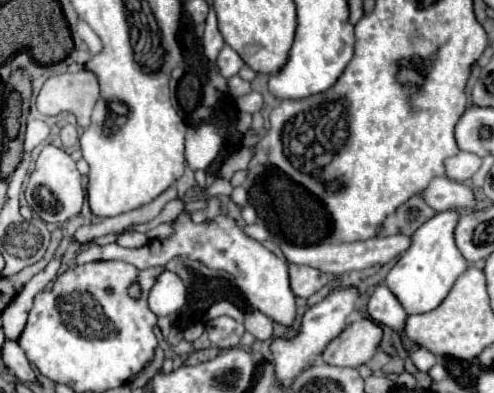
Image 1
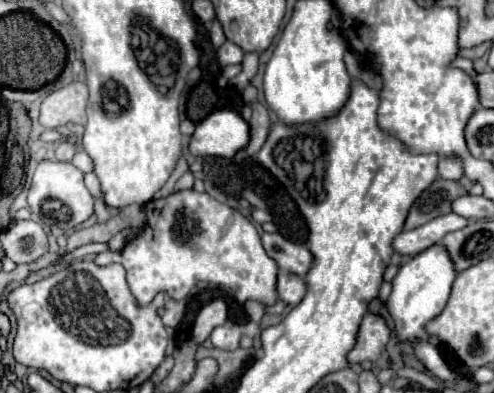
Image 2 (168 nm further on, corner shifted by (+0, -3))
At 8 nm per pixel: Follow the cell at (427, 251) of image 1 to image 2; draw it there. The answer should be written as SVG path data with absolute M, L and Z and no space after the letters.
M436 243L404 265L400 265L394 281L392 281L392 293L388 299L388 311L394 321L394 333L402 341L410 339L428 339L424 325L434 319L436 315L442 313L448 297L452 283L456 279L456 269L452 267L452 259L448 259L448 251L444 251L442 243Z

